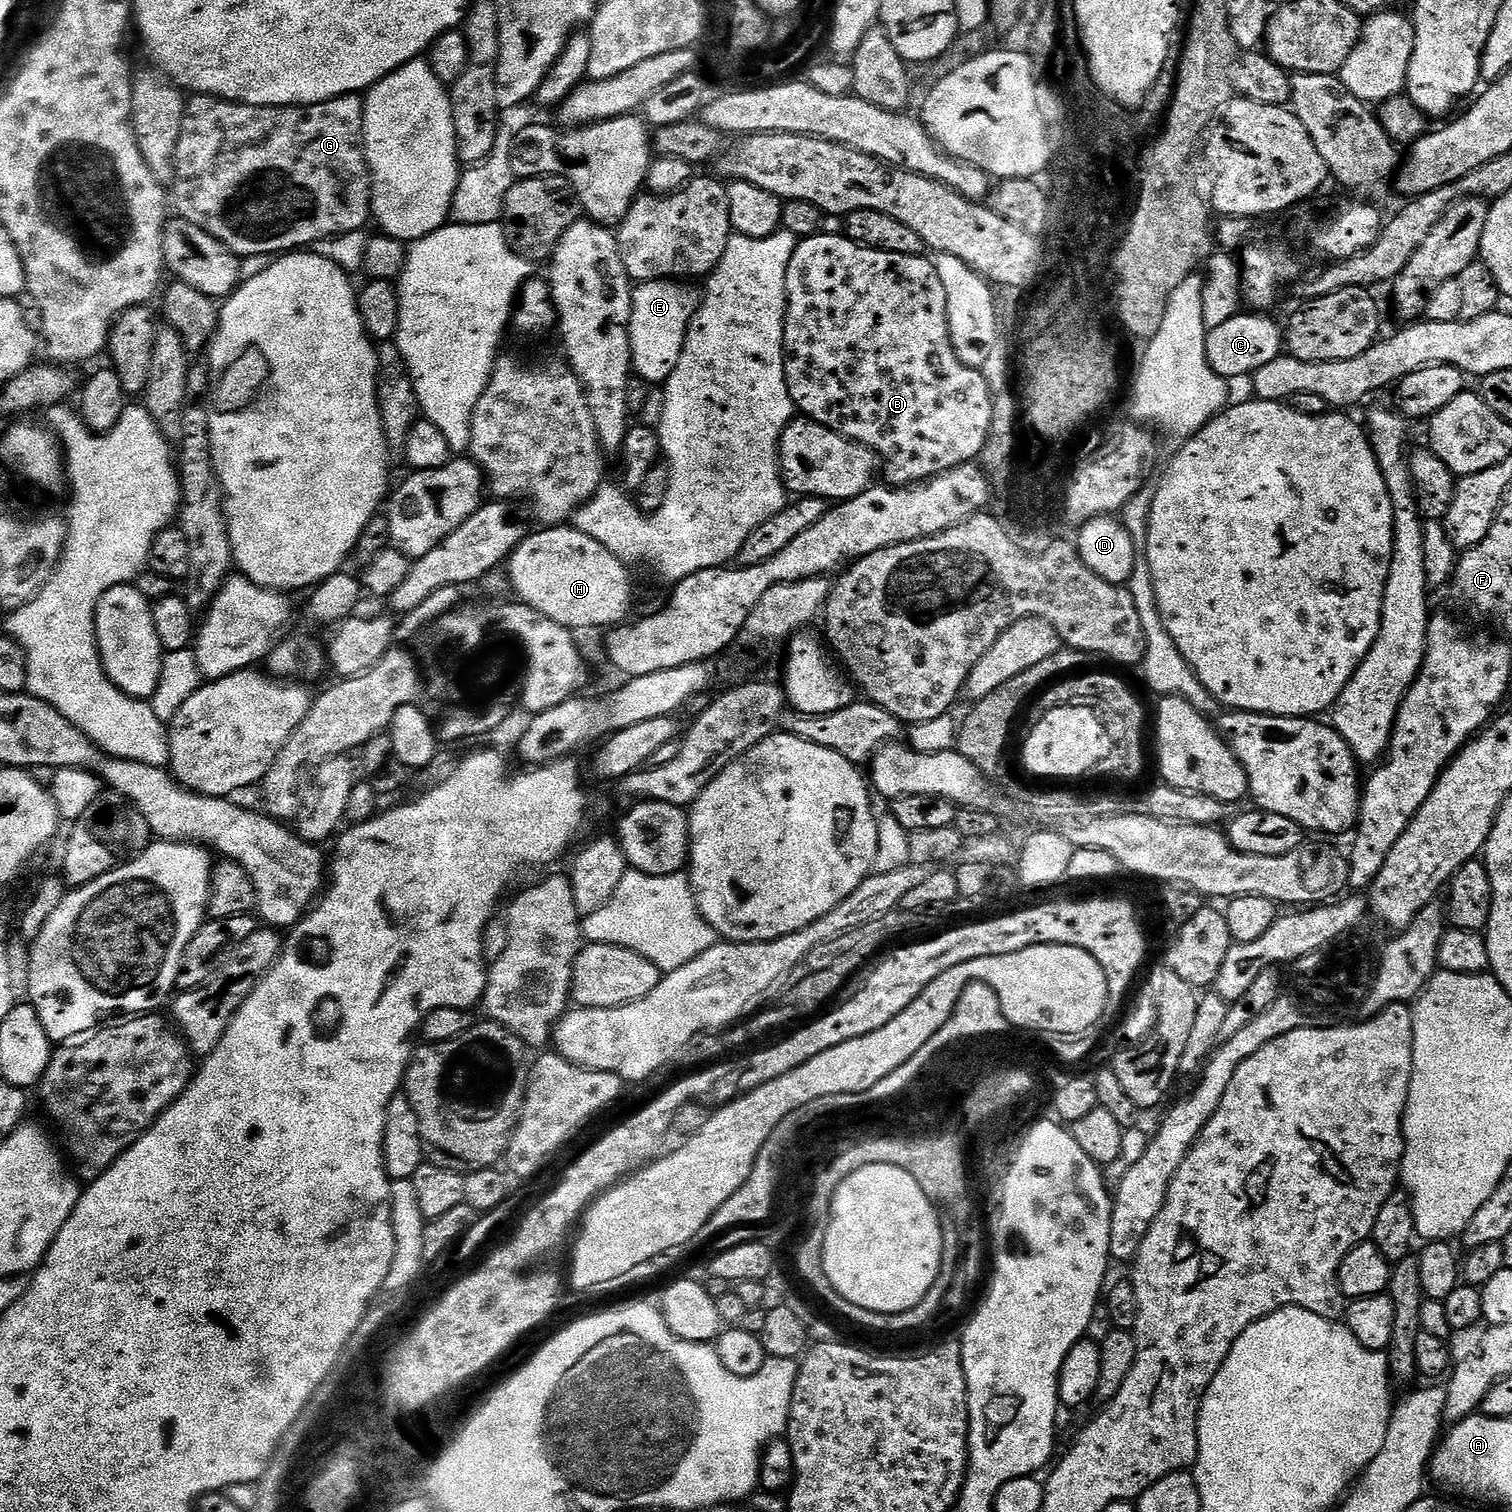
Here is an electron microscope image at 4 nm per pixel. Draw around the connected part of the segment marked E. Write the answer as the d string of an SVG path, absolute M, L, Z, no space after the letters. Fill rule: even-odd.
M679 279L645 280L637 283L632 290L632 313L628 323L628 337L632 347L632 370L639 379L649 386L663 385L664 381L674 374L674 366L678 366L678 358L682 358L682 346L688 333L690 322L700 305L701 289L691 288L691 283Z

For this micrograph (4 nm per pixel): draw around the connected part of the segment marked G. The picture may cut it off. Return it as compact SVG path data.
M192 94L187 97L184 106L184 117L182 118L182 134L178 134L178 150L176 151L176 178L170 188L170 196L176 199L176 208L179 219L189 220L194 226L198 226L202 230L206 230L206 234L210 234L214 238L218 238L218 242L225 244L234 255L241 258L246 256L266 256L275 257L277 254L287 254L293 250L304 250L309 246L314 246L319 240L328 240L332 236L345 236L351 232L359 232L365 227L364 223L369 223L372 214L372 175L368 169L368 159L364 153L364 102L359 95L339 96L333 100L327 100L321 104L305 104L303 106L293 106L290 108L263 108L262 106L254 106L253 104L237 104L230 100L221 100L218 96L202 96Z

